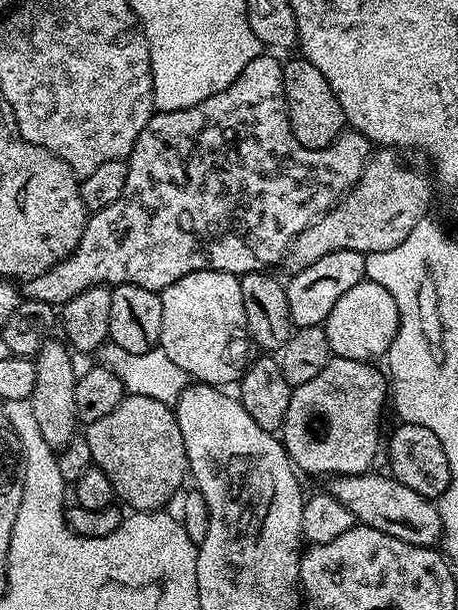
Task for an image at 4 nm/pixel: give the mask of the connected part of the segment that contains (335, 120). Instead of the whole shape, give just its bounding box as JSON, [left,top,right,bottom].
[282,56,346,150]

